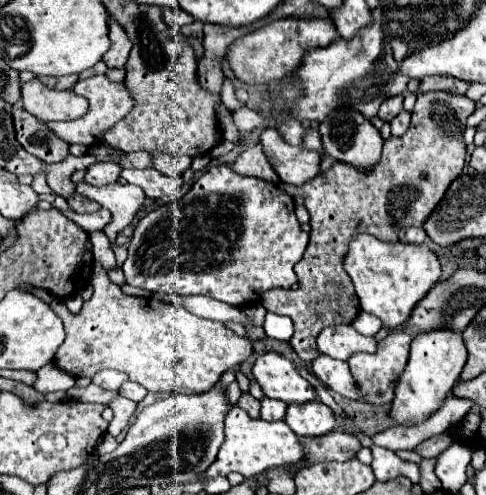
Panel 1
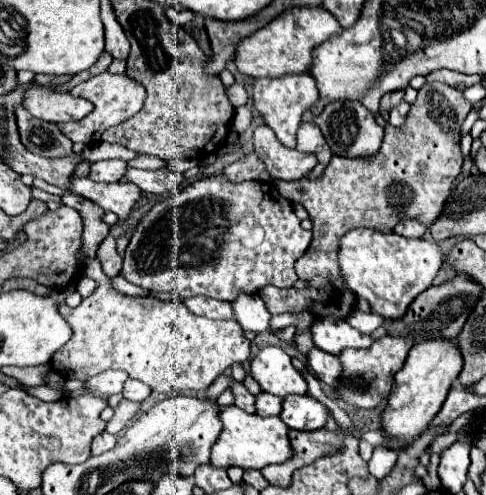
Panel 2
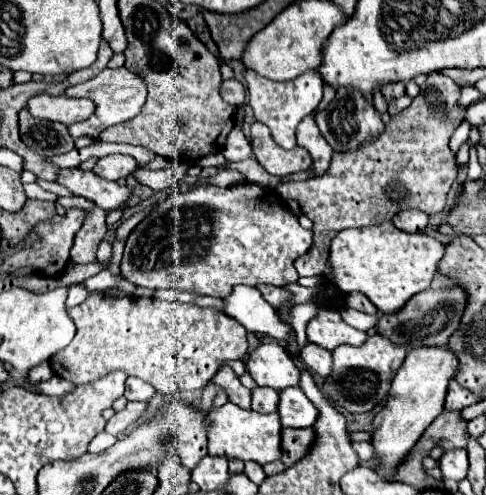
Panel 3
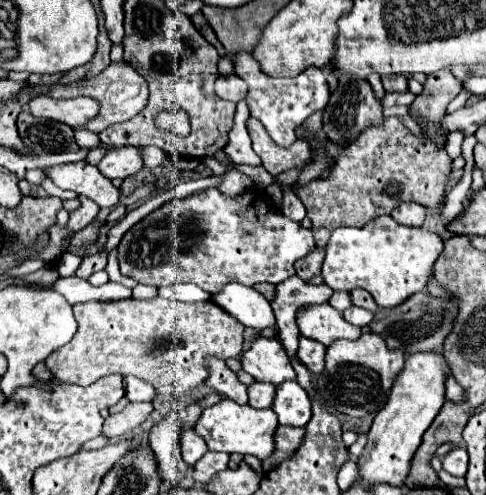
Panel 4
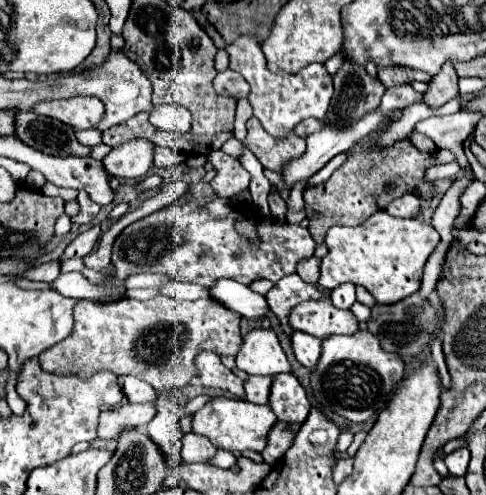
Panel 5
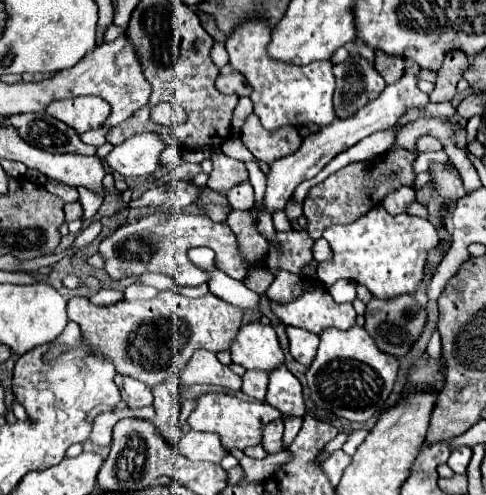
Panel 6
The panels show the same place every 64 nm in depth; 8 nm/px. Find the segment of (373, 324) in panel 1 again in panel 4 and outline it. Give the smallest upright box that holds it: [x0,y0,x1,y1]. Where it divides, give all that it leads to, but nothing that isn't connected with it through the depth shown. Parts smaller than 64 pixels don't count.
[342,306,374,328]

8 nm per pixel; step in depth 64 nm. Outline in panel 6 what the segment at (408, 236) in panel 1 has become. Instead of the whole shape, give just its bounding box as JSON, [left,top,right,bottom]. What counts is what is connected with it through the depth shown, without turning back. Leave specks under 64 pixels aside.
[382,188,416,214]

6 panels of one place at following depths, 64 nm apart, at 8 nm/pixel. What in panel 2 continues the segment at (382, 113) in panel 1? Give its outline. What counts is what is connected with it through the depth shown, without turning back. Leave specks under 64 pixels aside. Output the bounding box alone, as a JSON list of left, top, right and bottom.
[380,92,404,112]

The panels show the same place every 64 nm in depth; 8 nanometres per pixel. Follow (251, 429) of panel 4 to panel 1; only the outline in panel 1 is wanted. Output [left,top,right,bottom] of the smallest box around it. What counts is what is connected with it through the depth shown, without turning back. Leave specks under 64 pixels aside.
[206,406,304,478]

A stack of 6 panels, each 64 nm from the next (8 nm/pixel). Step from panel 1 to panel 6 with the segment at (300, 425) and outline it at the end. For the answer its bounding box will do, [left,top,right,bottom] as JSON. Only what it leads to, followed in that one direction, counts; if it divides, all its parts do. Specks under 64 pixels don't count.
[266,366,306,418]

